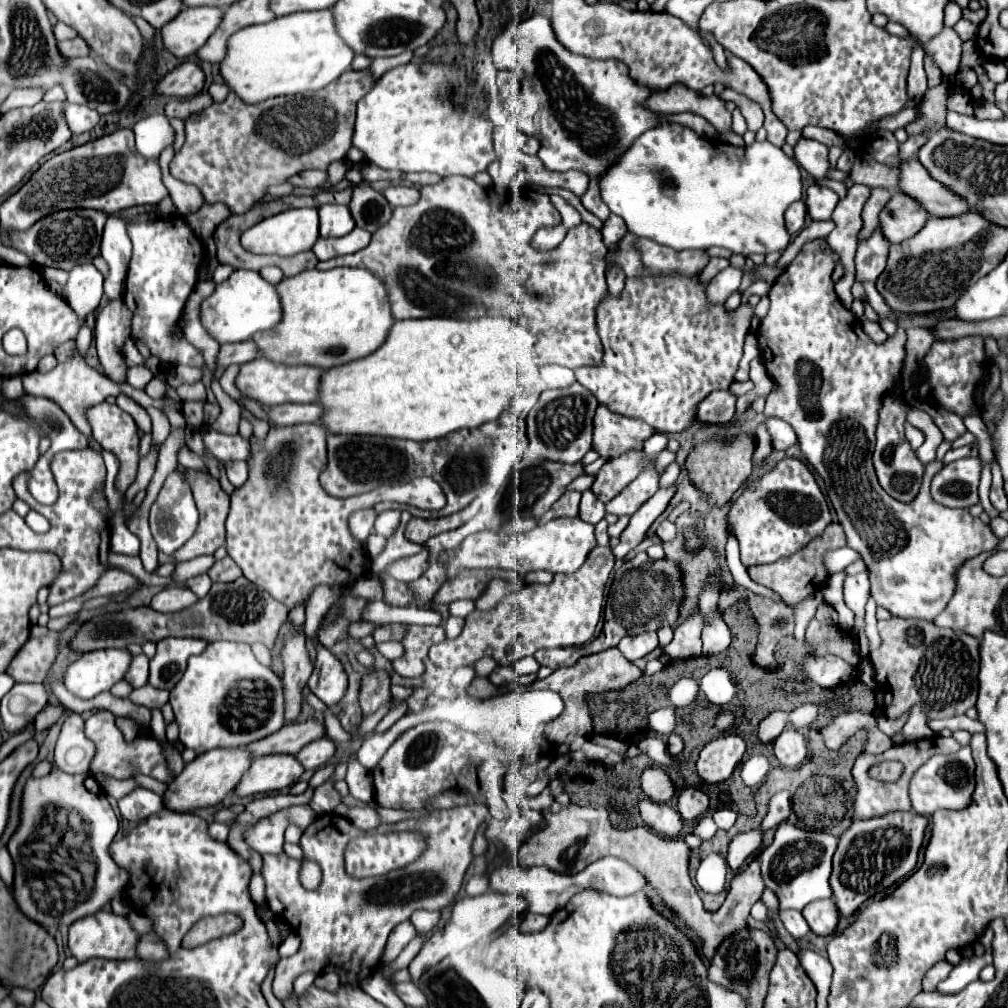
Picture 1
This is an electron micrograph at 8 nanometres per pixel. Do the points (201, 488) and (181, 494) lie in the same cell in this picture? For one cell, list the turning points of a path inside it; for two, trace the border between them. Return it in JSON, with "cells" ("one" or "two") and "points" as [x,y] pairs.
{"cells":"two","points":[[171,557],[178,548],[181,548],[184,544],[187,544],[188,540],[192,539],[199,524],[198,507],[196,506],[192,489],[184,474]]}

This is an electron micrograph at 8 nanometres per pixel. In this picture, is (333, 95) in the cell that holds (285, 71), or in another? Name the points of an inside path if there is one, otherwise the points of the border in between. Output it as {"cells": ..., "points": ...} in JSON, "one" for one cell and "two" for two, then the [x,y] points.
{"cells":"two","points":[[260,102],[270,98],[277,98],[278,96],[300,95],[304,92],[320,91],[351,69]]}

